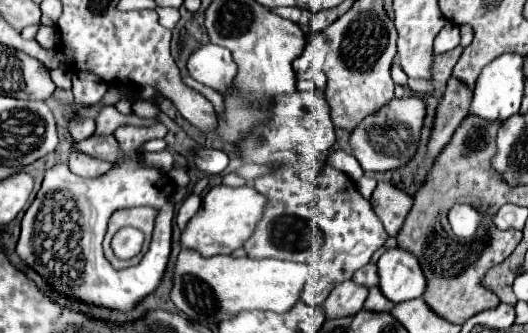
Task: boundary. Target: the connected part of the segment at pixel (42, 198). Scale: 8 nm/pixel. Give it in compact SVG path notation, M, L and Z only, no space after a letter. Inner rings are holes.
M123 161L123 165L113 167L97 179L75 177L65 163L53 165L45 171L43 185L23 215L17 255L25 265L37 271L53 291L65 295L67 299L115 311L135 309L147 295L159 289L167 269L173 219L173 205L169 203L169 197L173 189L175 183L171 177L159 173L157 169L143 169L143 165L135 165L135 161ZM137 205L151 205L159 209L151 249L143 255L139 265L115 271L105 259L101 247L107 221L113 211ZM79 231L81 235L75 243L75 233Z

